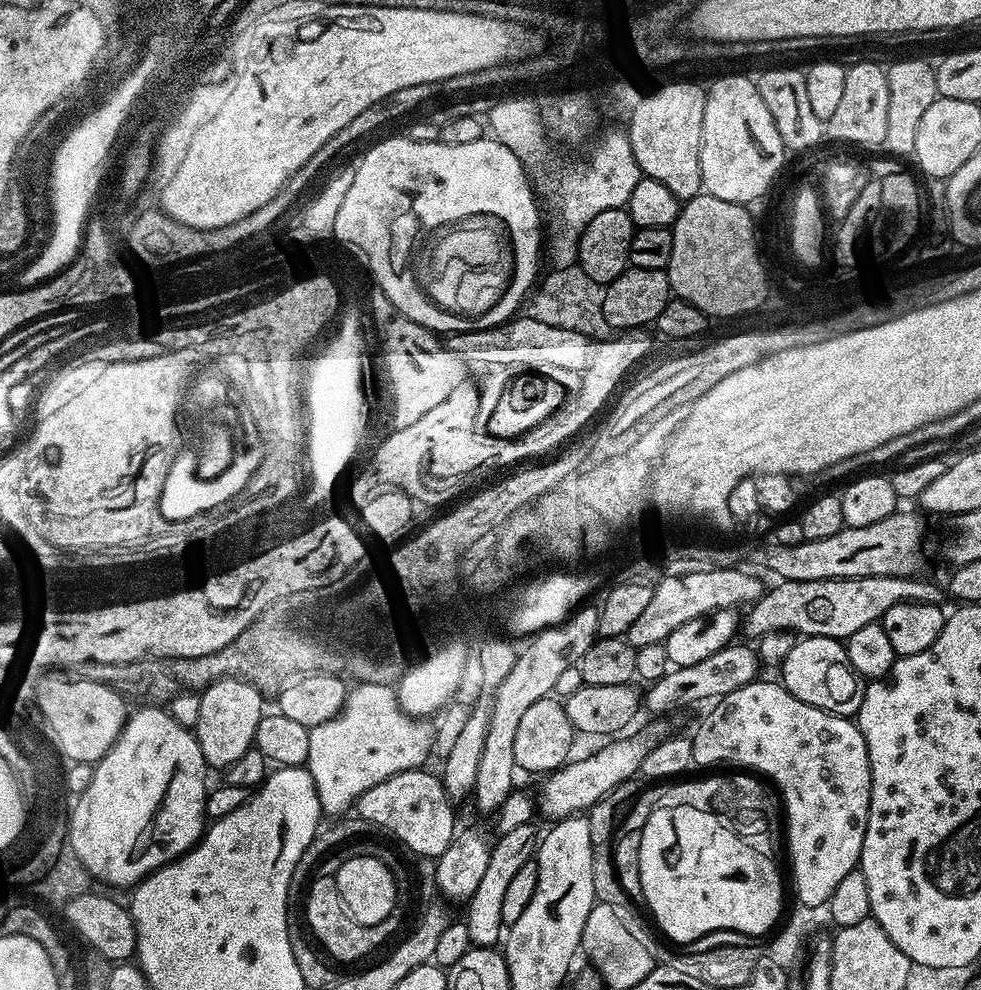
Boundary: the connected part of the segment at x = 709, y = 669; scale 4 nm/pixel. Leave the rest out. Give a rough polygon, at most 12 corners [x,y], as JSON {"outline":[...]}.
{"outline":[[733,642],[647,685],[656,716],[742,690],[761,675],[755,647]]}

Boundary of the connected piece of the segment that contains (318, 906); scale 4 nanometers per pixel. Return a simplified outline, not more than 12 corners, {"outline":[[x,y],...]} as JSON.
{"outline":[[331,875],[307,885],[306,928],[352,964],[400,928],[399,911],[362,926]]}

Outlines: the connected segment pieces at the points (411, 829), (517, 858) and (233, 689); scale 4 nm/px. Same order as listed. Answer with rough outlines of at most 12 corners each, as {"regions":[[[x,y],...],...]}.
{"regions":[[[423,767],[357,798],[354,812],[420,858],[458,831],[443,779]],[[533,823],[501,833],[466,902],[473,947],[503,937],[508,883],[538,844]],[[235,676],[199,693],[205,765],[223,770],[253,747],[265,697]]]}

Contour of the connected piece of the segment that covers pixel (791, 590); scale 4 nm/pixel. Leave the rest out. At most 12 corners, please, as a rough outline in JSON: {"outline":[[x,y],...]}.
{"outline":[[911,576],[780,580],[747,609],[753,638],[843,642],[907,600],[943,605]]}

